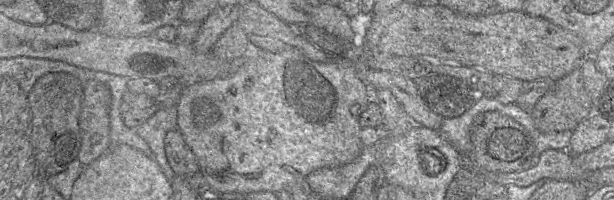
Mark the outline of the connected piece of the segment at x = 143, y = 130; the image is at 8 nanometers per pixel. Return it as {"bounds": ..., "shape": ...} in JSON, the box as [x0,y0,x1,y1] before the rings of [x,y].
{"bounds":[136,105,177,181],"shape":[[[176,105],[160,107],[151,118],[136,128],[138,135],[146,141],[155,154],[155,160],[169,181],[177,175],[167,159],[164,141],[168,132],[177,129],[177,119]]]}

